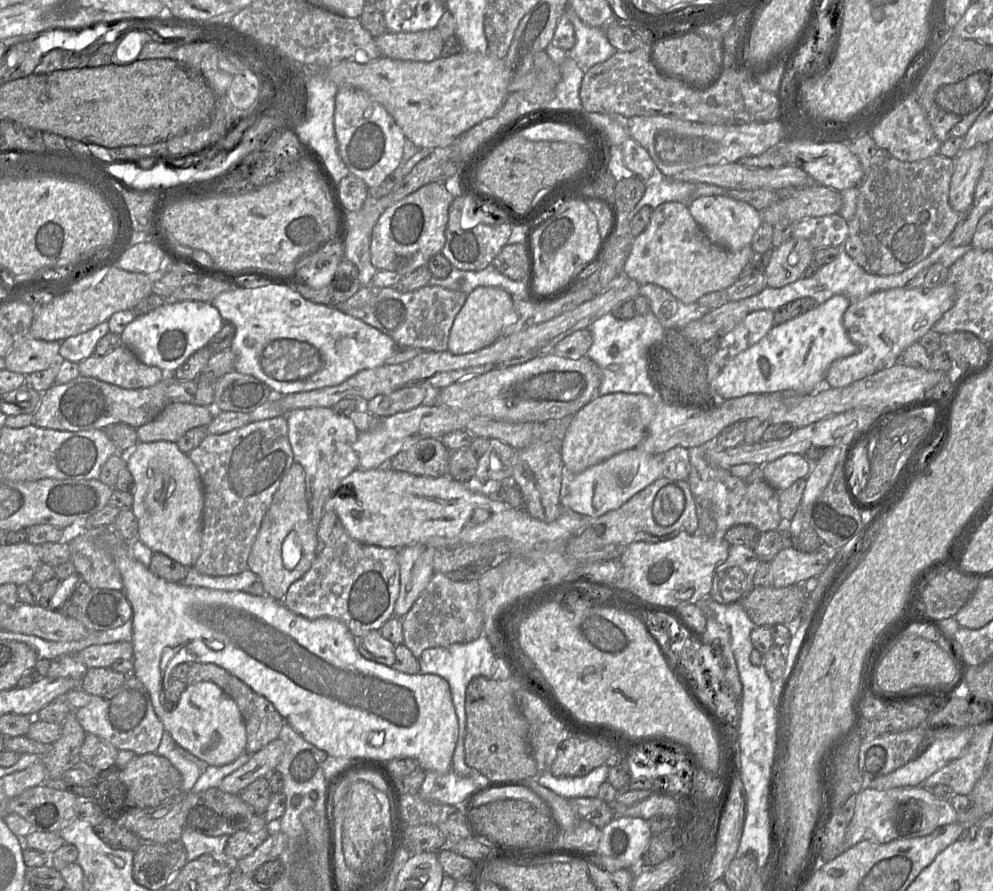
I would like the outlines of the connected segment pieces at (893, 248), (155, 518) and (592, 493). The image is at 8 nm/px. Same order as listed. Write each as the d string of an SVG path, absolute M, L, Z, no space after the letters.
M878 149L864 179L858 185L856 212L848 222L848 235L842 249L867 273L888 276L898 274L928 257L949 238L961 214L949 204L949 186L954 159L939 153L915 162L903 162L887 150Z
M138 442L126 467L134 478L131 511L138 523L138 535L154 553L160 552L191 567L201 554L204 494L199 472L176 443Z
M639 448L625 450L581 473L565 475L560 489L561 504L563 508L576 513L598 518L621 507L635 494L662 477L662 472L661 455L649 454Z

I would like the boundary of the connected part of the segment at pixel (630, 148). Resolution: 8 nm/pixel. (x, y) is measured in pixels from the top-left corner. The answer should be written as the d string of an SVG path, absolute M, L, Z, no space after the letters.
M631 137L621 145L621 151L626 167L645 182L651 182L655 177L665 177L658 172L648 151Z

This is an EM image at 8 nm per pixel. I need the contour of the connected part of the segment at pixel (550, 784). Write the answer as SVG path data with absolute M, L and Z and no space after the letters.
M607 764L594 768L585 776L556 777L544 771L536 777L537 782L566 798L596 797L602 783L607 780L610 767Z

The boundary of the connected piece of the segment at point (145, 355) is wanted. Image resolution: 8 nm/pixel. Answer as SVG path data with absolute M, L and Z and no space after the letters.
M167 301L145 315L136 316L120 334L123 346L130 348L137 358L147 366L155 366L172 375L194 352L205 347L211 338L216 335L223 326L223 318L218 309L212 303L201 301Z

